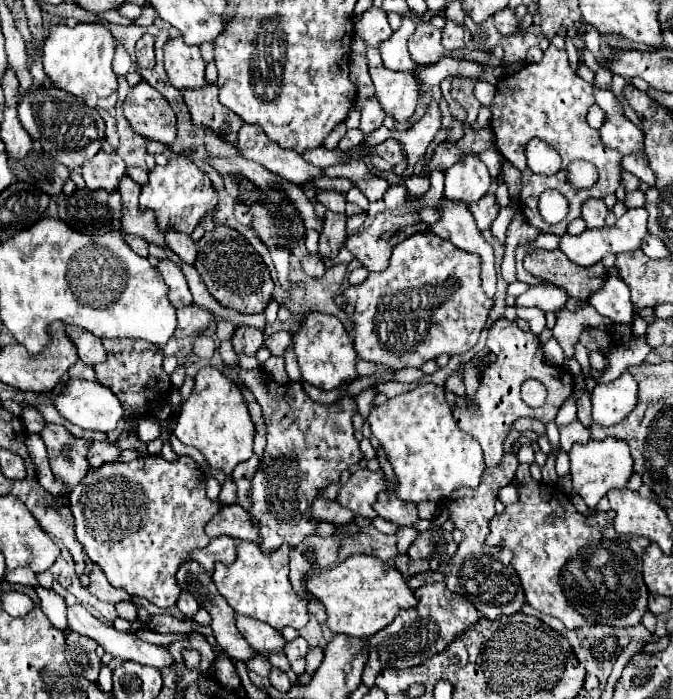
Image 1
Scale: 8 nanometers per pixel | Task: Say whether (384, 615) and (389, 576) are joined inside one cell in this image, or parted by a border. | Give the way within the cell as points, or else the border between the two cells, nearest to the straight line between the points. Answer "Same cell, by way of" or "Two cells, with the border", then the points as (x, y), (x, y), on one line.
Same cell, by way of (380, 591)

